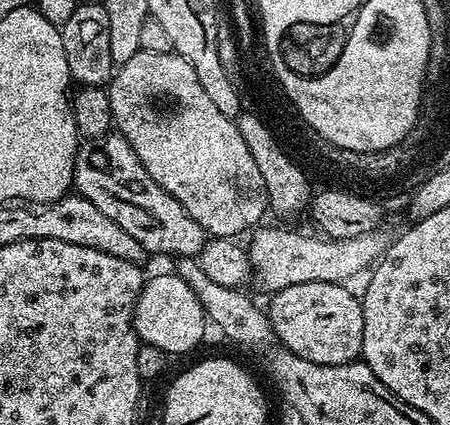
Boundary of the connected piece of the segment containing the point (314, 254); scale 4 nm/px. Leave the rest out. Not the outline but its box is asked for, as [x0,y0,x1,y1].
[247,227,387,293]

